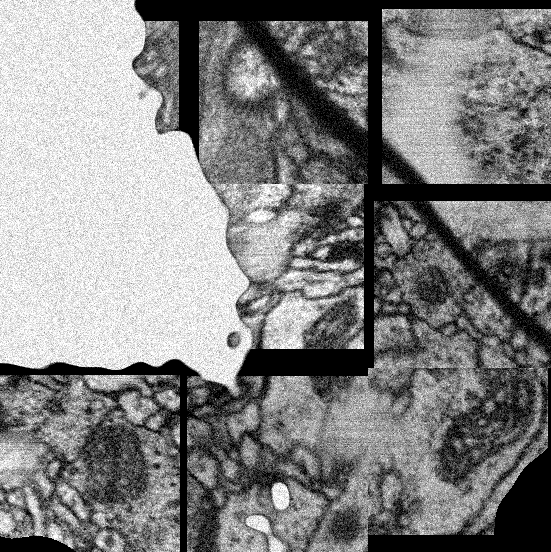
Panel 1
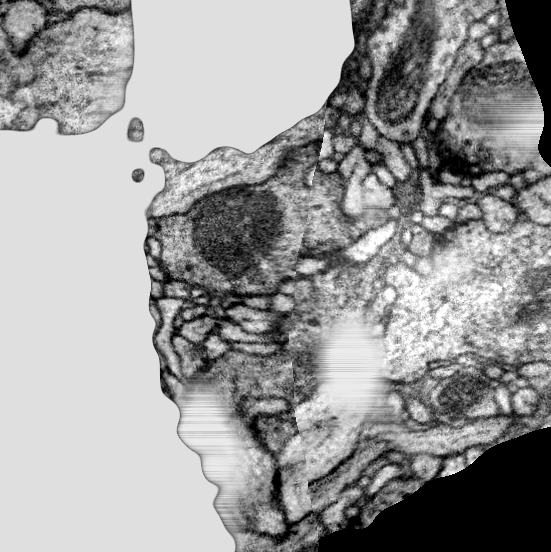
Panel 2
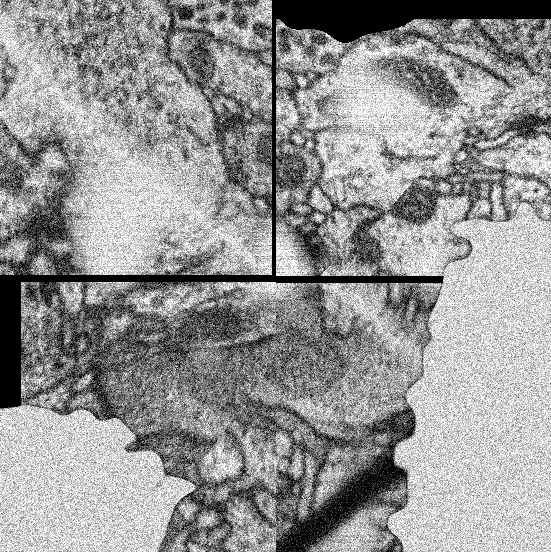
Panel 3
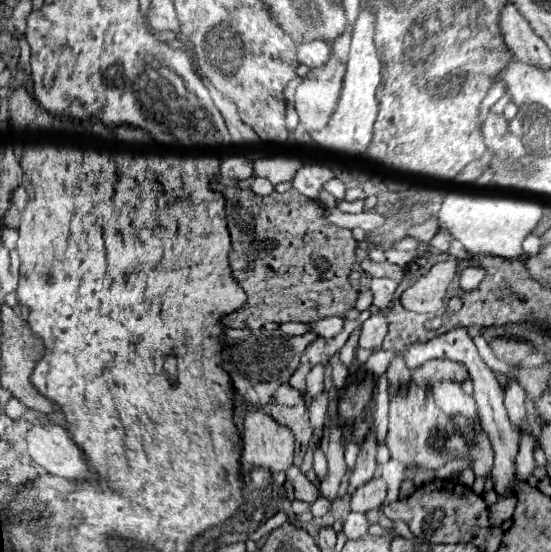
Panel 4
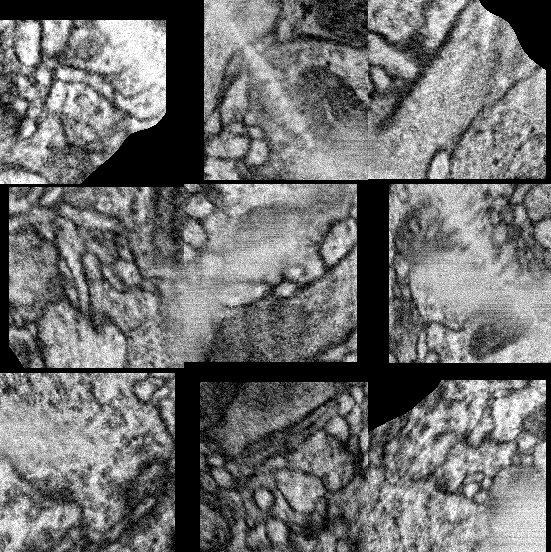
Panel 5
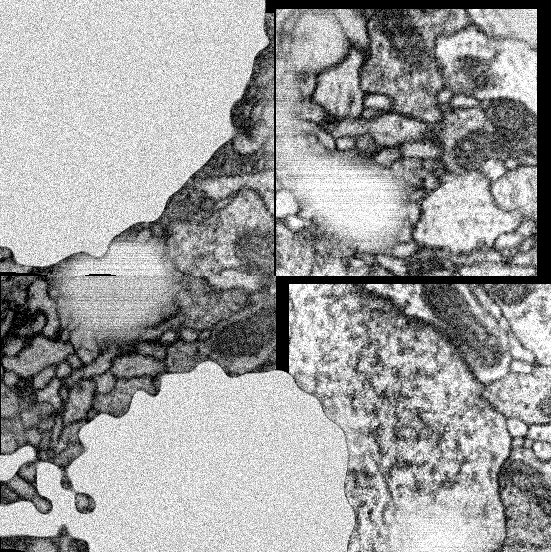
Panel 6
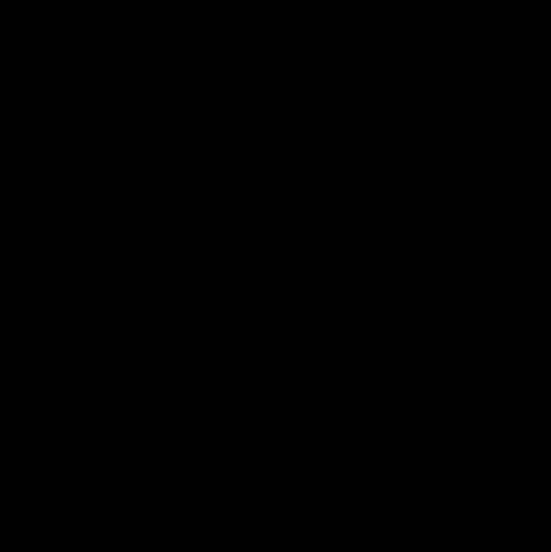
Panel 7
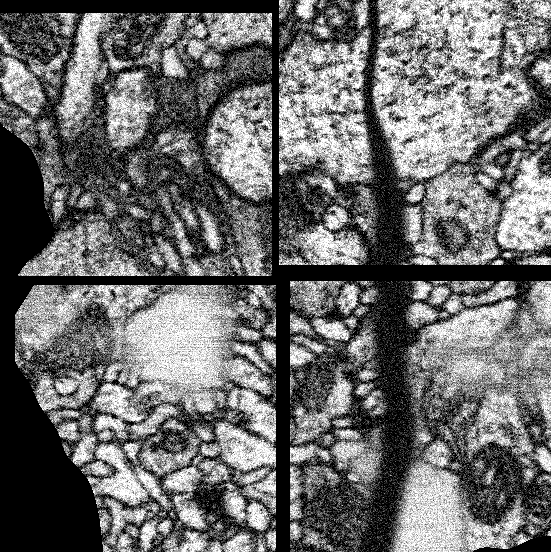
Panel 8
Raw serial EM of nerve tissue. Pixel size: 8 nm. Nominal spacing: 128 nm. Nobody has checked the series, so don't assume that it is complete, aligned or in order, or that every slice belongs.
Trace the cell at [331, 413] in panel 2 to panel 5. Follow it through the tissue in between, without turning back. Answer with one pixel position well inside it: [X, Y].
[505, 353]

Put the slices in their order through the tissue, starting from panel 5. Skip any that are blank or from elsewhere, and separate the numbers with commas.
5, 3, 1, 8, 6, 4, 2

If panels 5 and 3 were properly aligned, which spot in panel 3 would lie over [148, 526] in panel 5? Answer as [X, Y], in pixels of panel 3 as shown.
[166, 293]

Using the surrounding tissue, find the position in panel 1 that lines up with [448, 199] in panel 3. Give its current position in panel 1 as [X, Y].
[323, 404]

